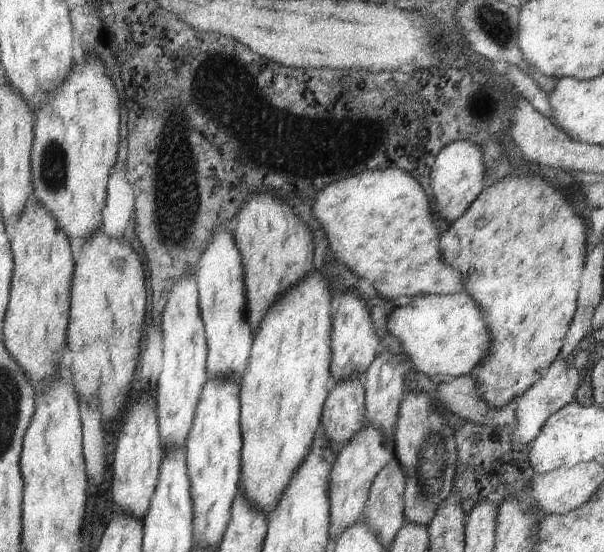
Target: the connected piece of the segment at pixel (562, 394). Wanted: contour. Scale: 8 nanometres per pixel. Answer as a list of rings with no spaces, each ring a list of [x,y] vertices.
[[[557,357],[555,363],[548,369],[548,373],[545,377],[536,381],[527,393],[524,393],[523,396],[517,399],[517,423],[515,423],[512,438],[515,448],[519,449],[519,452],[525,449],[525,447],[531,446],[533,440],[539,435],[540,429],[548,421],[549,416],[559,411],[564,405],[574,401],[576,387],[583,378],[587,377],[587,375],[579,377],[581,372],[577,371],[574,367],[566,367],[565,361],[565,358]]]

